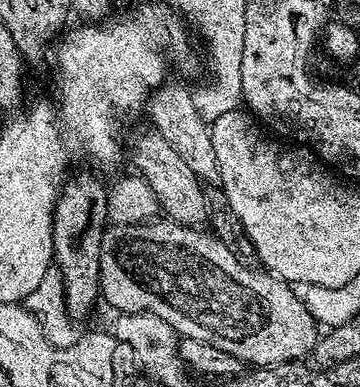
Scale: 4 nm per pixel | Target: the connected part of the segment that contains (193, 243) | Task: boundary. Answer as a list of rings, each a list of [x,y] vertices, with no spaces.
[[[155,219],[140,225],[116,225],[111,224],[102,230],[102,279],[100,293],[108,304],[118,313],[151,313],[160,319],[164,319],[172,326],[174,332],[182,337],[192,339],[204,339],[204,343],[212,343],[212,347],[220,347],[220,351],[228,351],[228,355],[236,355],[250,367],[265,367],[267,365],[282,365],[286,361],[298,361],[302,356],[313,354],[314,345],[320,338],[320,325],[309,306],[301,296],[298,297],[295,286],[289,281],[283,281],[281,277],[275,277],[273,273],[262,267],[245,265],[228,247],[224,247],[221,239],[214,236],[213,232],[202,227],[181,225],[169,219]]]

